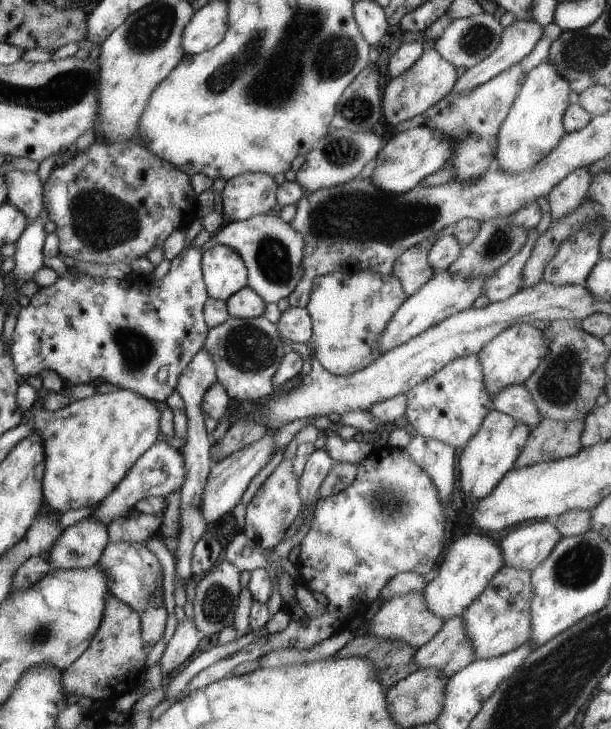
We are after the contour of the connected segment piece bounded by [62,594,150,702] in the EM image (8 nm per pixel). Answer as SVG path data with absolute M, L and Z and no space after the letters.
M111 594L106 600L104 616L96 636L88 648L62 671L64 692L67 697L72 694L80 699L86 696L94 701L112 702L141 684L149 650L142 642L140 614Z

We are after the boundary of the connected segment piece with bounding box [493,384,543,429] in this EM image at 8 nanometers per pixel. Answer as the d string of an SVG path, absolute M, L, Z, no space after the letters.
M512 384L508 388L502 388L494 396L493 408L508 416L514 416L516 420L528 424L531 429L540 424L543 419L531 392L521 384Z

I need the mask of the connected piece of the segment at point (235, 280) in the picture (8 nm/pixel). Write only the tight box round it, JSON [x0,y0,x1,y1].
[201,245,247,302]

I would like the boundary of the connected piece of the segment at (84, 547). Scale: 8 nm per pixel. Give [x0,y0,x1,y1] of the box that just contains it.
[47,517,108,569]

